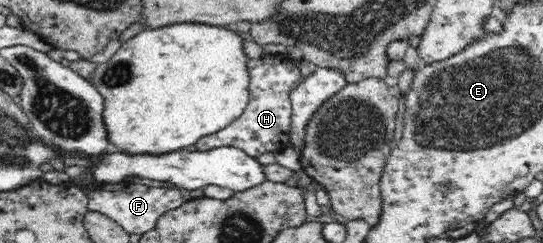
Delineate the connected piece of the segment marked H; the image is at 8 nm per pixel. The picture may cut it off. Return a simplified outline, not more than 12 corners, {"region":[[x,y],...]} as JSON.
{"region":[[287,55],[249,59],[241,116],[195,150],[247,156],[291,146],[289,100],[300,79]]}

